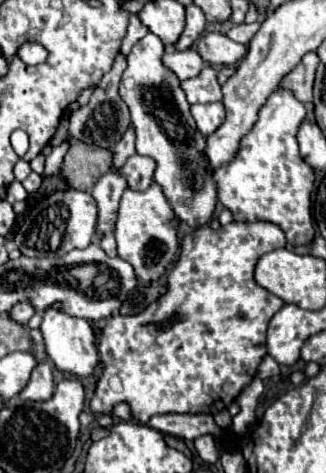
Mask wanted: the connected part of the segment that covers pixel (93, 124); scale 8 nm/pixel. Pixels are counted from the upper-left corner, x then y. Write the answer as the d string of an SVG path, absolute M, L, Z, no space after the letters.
M119 52L115 62L113 62L113 68L103 76L101 84L93 90L89 102L81 108L77 108L71 118L69 118L69 136L79 140L79 142L85 142L85 144L97 144L101 148L115 148L115 144L119 142L119 138L123 136L125 128L129 126L129 108L127 104L121 100L117 88L119 88L119 78L125 70L127 62L125 62L125 56Z

